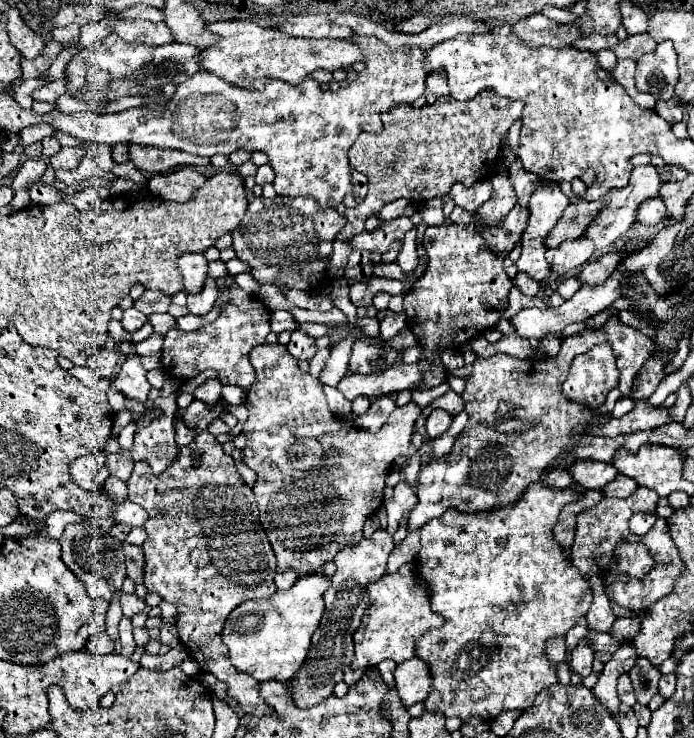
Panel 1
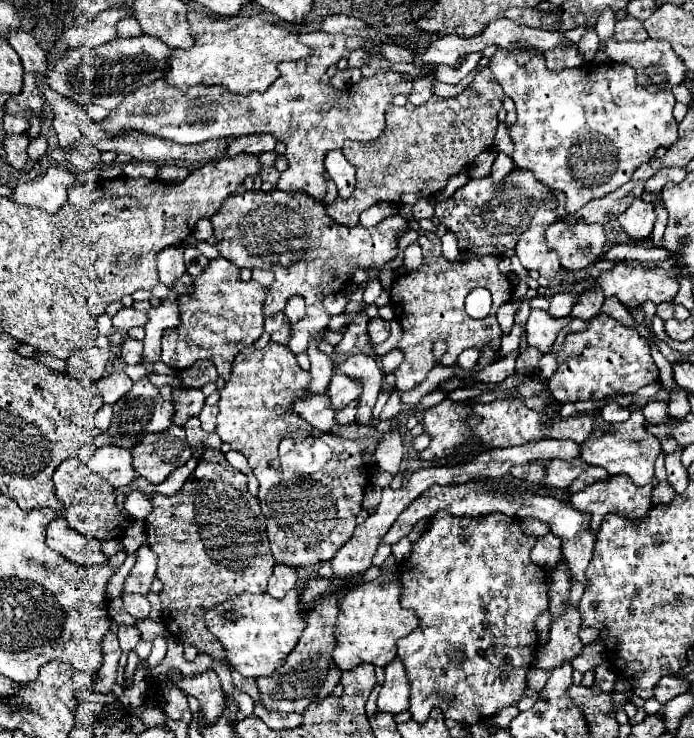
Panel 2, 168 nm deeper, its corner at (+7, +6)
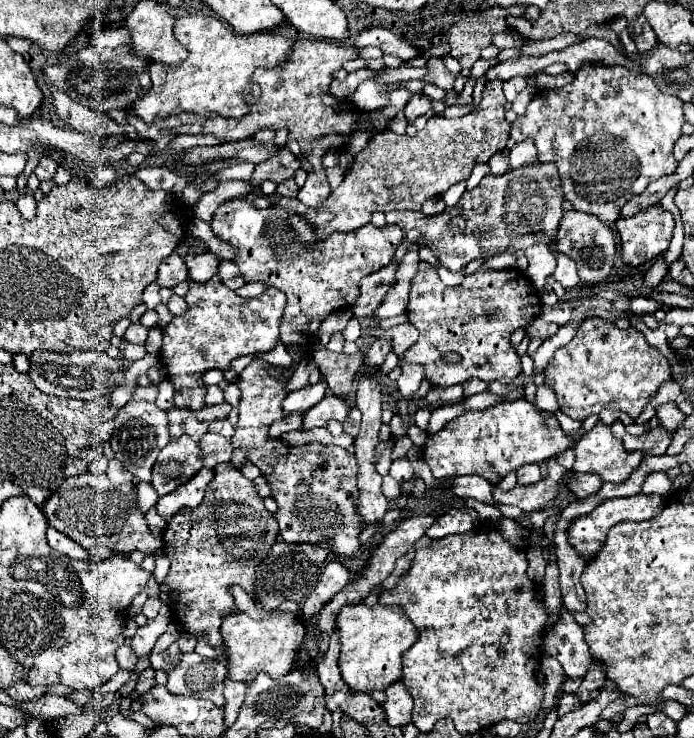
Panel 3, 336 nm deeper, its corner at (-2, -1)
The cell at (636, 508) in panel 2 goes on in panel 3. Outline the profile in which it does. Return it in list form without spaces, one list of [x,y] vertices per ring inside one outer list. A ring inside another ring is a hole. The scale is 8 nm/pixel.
[[[653,473],[645,479],[643,487],[641,487],[641,493],[649,495],[649,493],[657,493],[661,497],[667,497],[673,493],[673,481],[669,479],[667,473]]]

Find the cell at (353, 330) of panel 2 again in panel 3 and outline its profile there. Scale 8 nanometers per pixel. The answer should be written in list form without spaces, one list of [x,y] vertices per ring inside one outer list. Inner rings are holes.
[[[319,349],[313,353],[313,361],[327,379],[327,385],[333,395],[347,399],[347,395],[353,389],[355,375],[363,363],[363,353],[357,355],[345,355],[345,353],[333,353],[329,349]]]

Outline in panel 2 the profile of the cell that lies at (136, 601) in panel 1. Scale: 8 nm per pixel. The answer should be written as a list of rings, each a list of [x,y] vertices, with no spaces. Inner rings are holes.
[[[122,594],[122,602],[124,602],[124,610],[130,616],[134,616],[136,620],[148,618],[150,602],[144,596],[140,596],[140,594]]]

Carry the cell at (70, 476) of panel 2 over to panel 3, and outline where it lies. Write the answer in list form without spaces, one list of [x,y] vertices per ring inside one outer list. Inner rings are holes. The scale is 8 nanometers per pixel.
[[[81,473],[77,477],[69,477],[41,507],[47,521],[73,541],[77,541],[87,551],[99,545],[115,549],[119,553],[141,551],[145,555],[153,555],[163,547],[161,539],[155,539],[145,515],[137,507],[137,481],[129,481],[123,485],[113,485],[107,475]]]

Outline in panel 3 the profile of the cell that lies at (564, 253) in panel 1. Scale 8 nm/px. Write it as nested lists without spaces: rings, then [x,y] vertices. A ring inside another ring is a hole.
[[[563,211],[559,231],[557,231],[557,251],[571,257],[577,263],[577,271],[581,281],[599,283],[603,281],[613,267],[615,259],[615,235],[609,227],[605,227],[597,215],[589,215],[583,211]]]

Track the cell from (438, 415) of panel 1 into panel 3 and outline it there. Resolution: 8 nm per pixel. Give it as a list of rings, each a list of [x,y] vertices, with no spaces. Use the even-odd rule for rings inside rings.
[[[517,399],[489,407],[485,411],[461,413],[441,431],[427,437],[421,457],[437,479],[481,475],[491,485],[497,485],[507,473],[517,471],[521,465],[541,463],[569,447],[573,447],[573,439],[559,429],[551,413],[537,411],[527,399]]]

